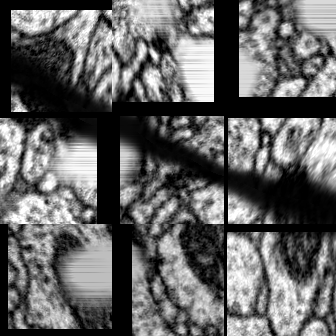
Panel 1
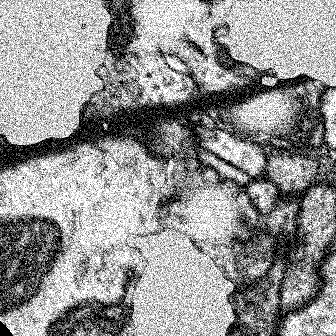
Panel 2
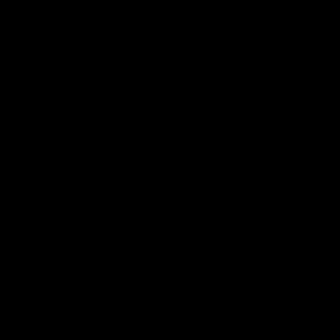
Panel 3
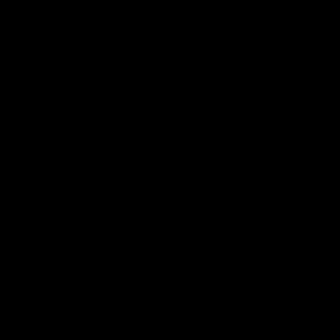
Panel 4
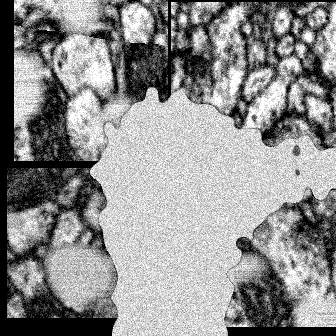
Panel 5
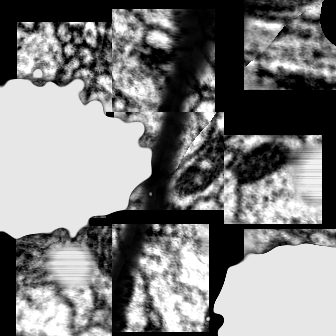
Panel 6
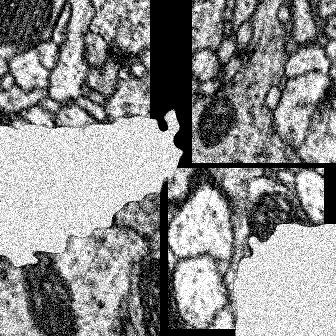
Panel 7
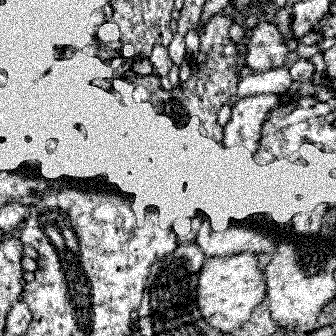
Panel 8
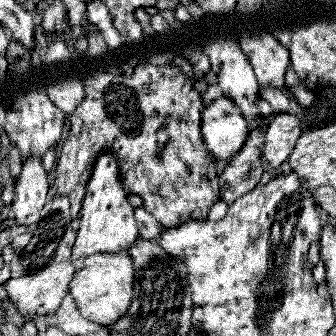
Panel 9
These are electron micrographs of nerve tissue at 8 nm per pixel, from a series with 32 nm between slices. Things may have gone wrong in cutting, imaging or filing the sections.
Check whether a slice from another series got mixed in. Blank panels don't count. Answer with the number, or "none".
2

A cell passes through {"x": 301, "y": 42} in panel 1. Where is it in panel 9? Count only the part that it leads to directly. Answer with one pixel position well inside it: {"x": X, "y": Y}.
{"x": 13, "y": 17}

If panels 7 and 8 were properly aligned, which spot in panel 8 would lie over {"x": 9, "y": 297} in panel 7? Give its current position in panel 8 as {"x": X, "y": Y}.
{"x": 49, "y": 289}

